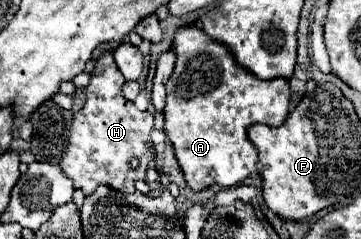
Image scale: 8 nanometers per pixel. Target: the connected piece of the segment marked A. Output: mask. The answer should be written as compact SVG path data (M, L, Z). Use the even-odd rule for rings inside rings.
M196 24L182 26L174 36L174 52L176 52L176 66L166 82L168 100L164 106L164 132L174 144L174 152L178 158L180 168L184 170L186 184L200 192L212 184L218 184L222 188L238 186L244 178L248 178L258 164L258 150L248 142L248 128L252 124L268 124L268 126L280 126L288 116L290 106L290 86L286 78L274 78L274 80L260 80L246 68L242 68L232 52L210 38L202 28Z

